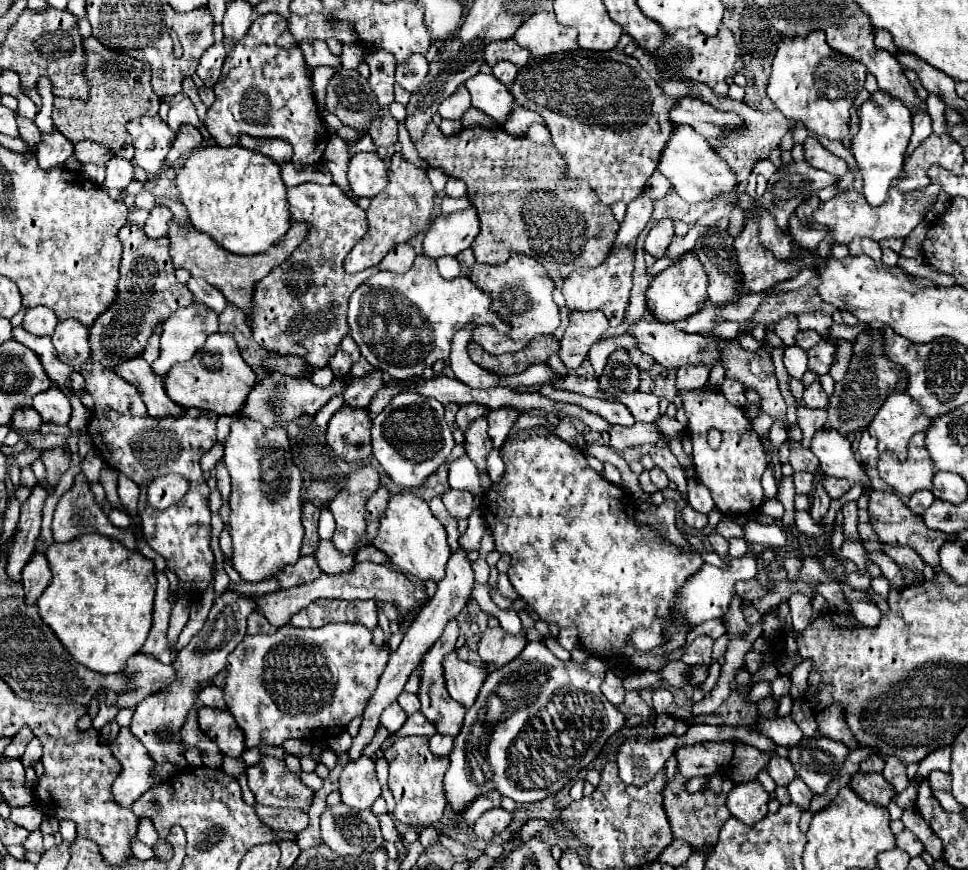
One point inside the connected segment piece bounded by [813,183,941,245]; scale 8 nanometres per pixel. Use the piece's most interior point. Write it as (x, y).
(849, 214)

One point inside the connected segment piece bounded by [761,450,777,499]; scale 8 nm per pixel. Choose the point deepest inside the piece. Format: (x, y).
(768, 481)

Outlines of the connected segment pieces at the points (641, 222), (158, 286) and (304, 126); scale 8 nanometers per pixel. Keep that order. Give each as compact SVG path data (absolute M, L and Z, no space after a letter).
M639 195L635 201L631 201L627 205L627 213L625 219L621 221L621 229L617 233L615 243L635 243L639 233L649 223L651 211L653 211L653 201L647 195Z
M125 225L119 231L123 243L123 261L121 261L121 279L119 279L119 297L91 327L91 363L101 363L105 367L133 359L141 355L147 339L151 337L153 327L175 313L179 307L193 303L189 289L177 281L175 267L169 257L169 239L149 239L135 225Z
M277 13L259 15L247 31L247 39L235 43L223 63L219 81L213 85L215 103L209 107L205 127L223 147L237 145L241 135L285 139L295 151L293 165L303 169L323 159L325 149L319 149L319 145L325 141L327 147L329 135L317 117L301 49L293 47L285 51L275 43L285 27L287 21Z

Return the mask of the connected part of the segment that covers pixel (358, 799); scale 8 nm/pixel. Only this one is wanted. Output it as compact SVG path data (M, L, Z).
M365 755L357 761L349 761L339 777L339 793L347 807L357 811L369 809L381 795L381 785L375 775L375 761Z

